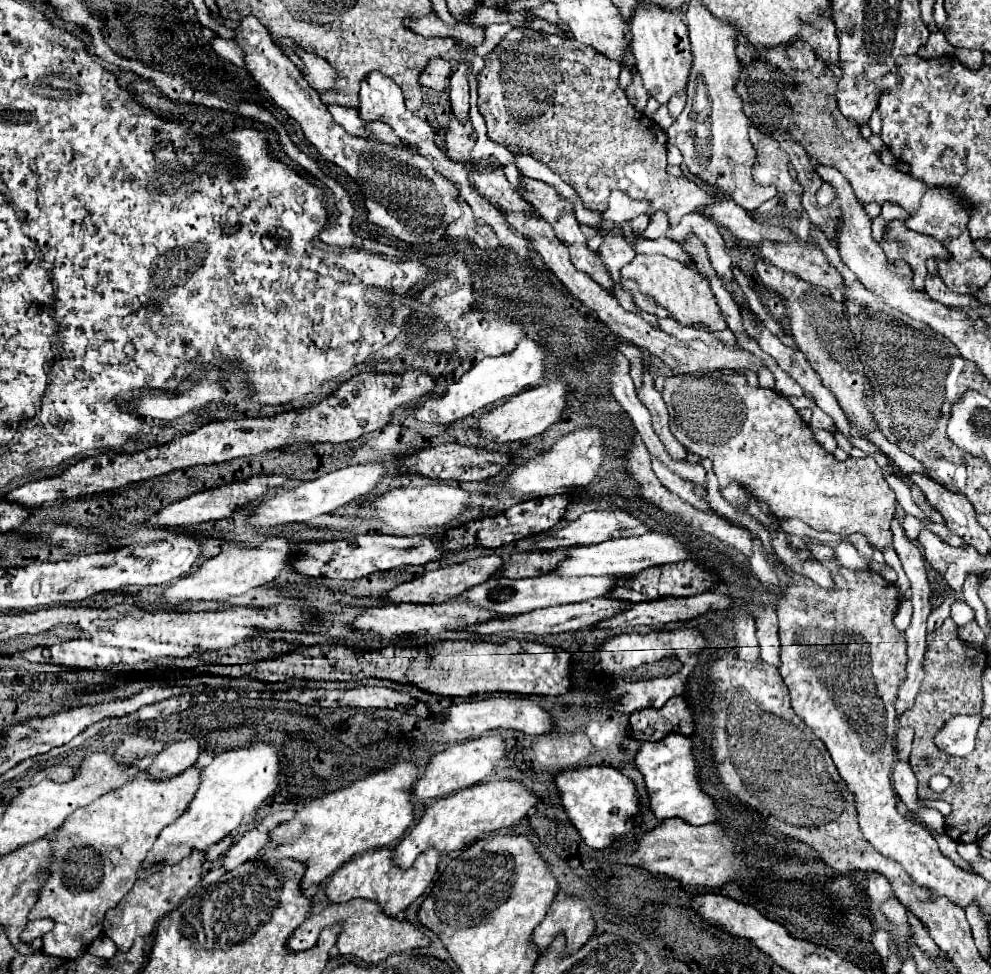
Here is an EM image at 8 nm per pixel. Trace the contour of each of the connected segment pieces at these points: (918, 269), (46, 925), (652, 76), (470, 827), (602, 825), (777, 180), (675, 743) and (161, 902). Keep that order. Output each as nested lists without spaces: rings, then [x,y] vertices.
[[[893,219],[887,223],[881,247],[889,259],[889,263],[895,261],[907,261],[915,269],[915,287],[921,289],[923,281],[927,277],[925,261],[931,257],[939,259],[951,259],[951,253],[935,239],[929,235],[915,233],[905,227],[903,221]]]
[[[49,917],[29,921],[27,927],[25,927],[25,931],[21,933],[21,941],[23,941],[23,943],[29,943],[29,941],[33,941],[35,937],[43,937],[43,935],[49,933],[53,927],[55,927],[55,921],[49,919]]]
[[[639,3],[637,9],[633,11],[629,31],[631,31],[631,49],[637,59],[637,69],[643,77],[643,85],[649,97],[665,105],[673,93],[679,93],[687,87],[687,77],[691,69],[691,47],[685,19],[679,11]]]
[[[509,777],[481,783],[471,789],[461,789],[459,793],[451,793],[447,797],[431,801],[423,817],[407,831],[407,835],[395,847],[393,861],[399,867],[407,869],[413,865],[417,855],[429,847],[437,847],[441,853],[467,849],[475,841],[487,837],[491,831],[515,825],[519,819],[527,817],[529,809],[537,807],[537,803],[539,803],[539,797],[531,789],[527,789],[517,779],[509,779]]]
[[[615,767],[569,769],[555,777],[561,793],[561,803],[567,809],[569,821],[577,827],[581,839],[593,849],[611,849],[623,835],[635,829],[635,817],[641,813],[639,791],[635,783]]]
[[[751,127],[751,141],[755,143],[757,163],[755,163],[755,181],[761,185],[775,185],[779,193],[785,193],[783,203],[787,205],[789,215],[799,217],[803,211],[801,207],[801,193],[803,187],[791,179],[789,175],[789,157],[779,149],[779,143],[767,135]]]
[[[673,733],[661,741],[643,743],[643,747],[635,757],[635,765],[645,775],[645,783],[649,789],[649,803],[657,819],[681,817],[691,825],[707,825],[721,817],[717,801],[701,787],[695,747],[691,737]]]
[[[193,851],[191,857],[185,857],[183,861],[175,865],[165,865],[159,873],[153,873],[147,879],[137,879],[133,889],[119,901],[115,909],[107,911],[107,917],[103,921],[103,933],[117,945],[119,951],[131,949],[135,937],[149,937],[157,923],[177,909],[177,905],[189,895],[189,891],[203,879],[203,863],[205,863],[205,851]]]

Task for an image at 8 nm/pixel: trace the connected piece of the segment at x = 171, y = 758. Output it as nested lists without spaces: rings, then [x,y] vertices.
[[[185,739],[185,741],[177,741],[173,745],[169,745],[165,751],[161,751],[149,771],[155,779],[167,779],[171,775],[179,775],[183,773],[187,767],[195,765],[199,755],[199,743],[197,739]]]

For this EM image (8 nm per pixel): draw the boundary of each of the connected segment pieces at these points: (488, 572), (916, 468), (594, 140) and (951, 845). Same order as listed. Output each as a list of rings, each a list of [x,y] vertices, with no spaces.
[[[489,555],[489,557],[479,557],[479,559],[471,559],[459,565],[449,565],[449,567],[441,567],[437,571],[427,571],[419,577],[415,577],[409,583],[403,583],[399,587],[395,587],[385,599],[391,603],[441,603],[441,601],[449,601],[459,597],[461,593],[465,593],[467,589],[481,585],[493,577],[497,577],[497,573],[503,567],[503,557],[499,555]]]
[[[871,433],[871,441],[873,441],[873,443],[877,443],[877,447],[879,447],[879,449],[883,449],[883,453],[891,455],[891,459],[893,459],[901,469],[903,469],[903,473],[905,473],[905,475],[907,475],[907,473],[927,475],[927,473],[925,473],[927,469],[921,465],[921,461],[917,461],[915,457],[911,457],[911,455],[903,453],[897,445],[889,443],[881,433]]]
[[[511,29],[485,57],[485,63],[487,67],[481,77],[477,77],[477,83],[479,113],[485,117],[489,139],[503,143],[509,151],[529,153],[543,161],[577,191],[587,209],[603,213],[611,191],[619,189],[633,199],[651,199],[653,207],[649,215],[657,209],[665,209],[671,225],[675,227],[683,215],[719,199],[709,185],[691,179],[675,179],[667,173],[667,135],[663,135],[663,129],[653,119],[637,111],[627,101],[625,91],[619,87],[621,65],[607,59],[603,53],[597,53],[593,47],[575,39],[565,47],[557,37]]]
[[[945,833],[939,834],[935,837],[940,851],[949,859],[951,859],[958,867],[969,871],[970,873],[975,873],[968,863],[959,855],[957,852],[958,842],[953,841]]]

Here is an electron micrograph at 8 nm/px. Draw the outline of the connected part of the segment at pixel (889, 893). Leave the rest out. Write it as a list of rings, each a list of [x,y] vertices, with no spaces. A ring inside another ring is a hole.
[[[867,873],[867,895],[873,899],[875,905],[889,901],[893,897],[893,889],[889,881],[879,873]]]

